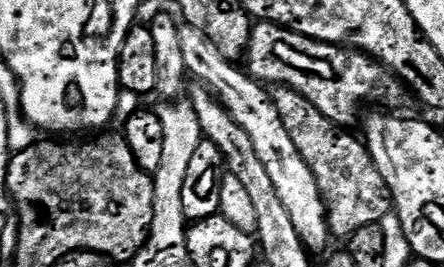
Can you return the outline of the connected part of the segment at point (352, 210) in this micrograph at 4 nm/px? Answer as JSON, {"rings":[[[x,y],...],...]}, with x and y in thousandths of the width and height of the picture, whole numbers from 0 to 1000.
{"rings":[[[628,318],[615,337],[617,397],[631,416],[640,491],[667,536],[667,566],[707,644],[707,667],[725,719],[734,764],[734,805],[745,876],[755,891],[786,895],[811,850],[858,835],[883,790],[878,708],[865,685],[833,562],[813,524],[795,513],[795,494],[757,472],[741,453],[685,356],[646,318]]]}

